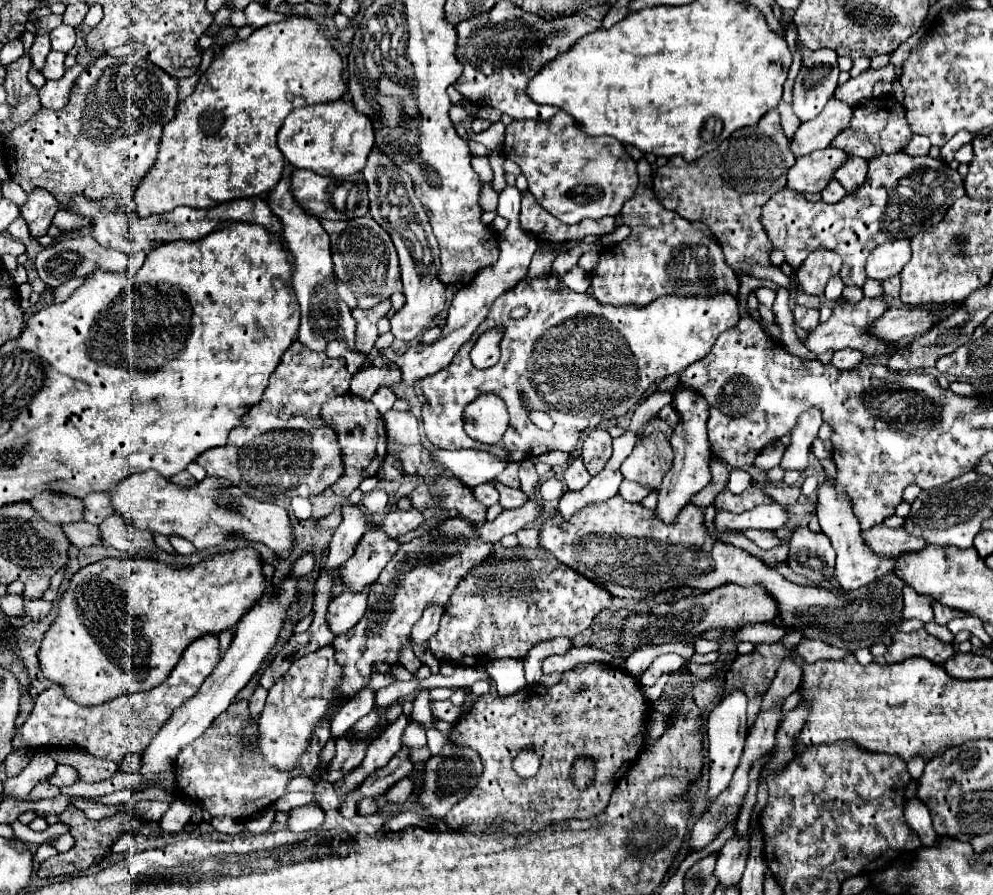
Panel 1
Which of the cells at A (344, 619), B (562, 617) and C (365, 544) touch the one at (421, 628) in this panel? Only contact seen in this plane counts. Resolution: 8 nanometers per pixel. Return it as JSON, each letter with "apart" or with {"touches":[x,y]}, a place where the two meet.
{"A":"apart","B":{"touches":[438,628]},"C":"apart"}

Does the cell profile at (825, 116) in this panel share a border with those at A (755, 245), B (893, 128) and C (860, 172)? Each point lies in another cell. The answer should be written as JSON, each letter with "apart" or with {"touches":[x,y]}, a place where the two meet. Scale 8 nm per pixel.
{"A":{"touches":[791,150]},"B":{"touches":[846,127]},"C":"apart"}

